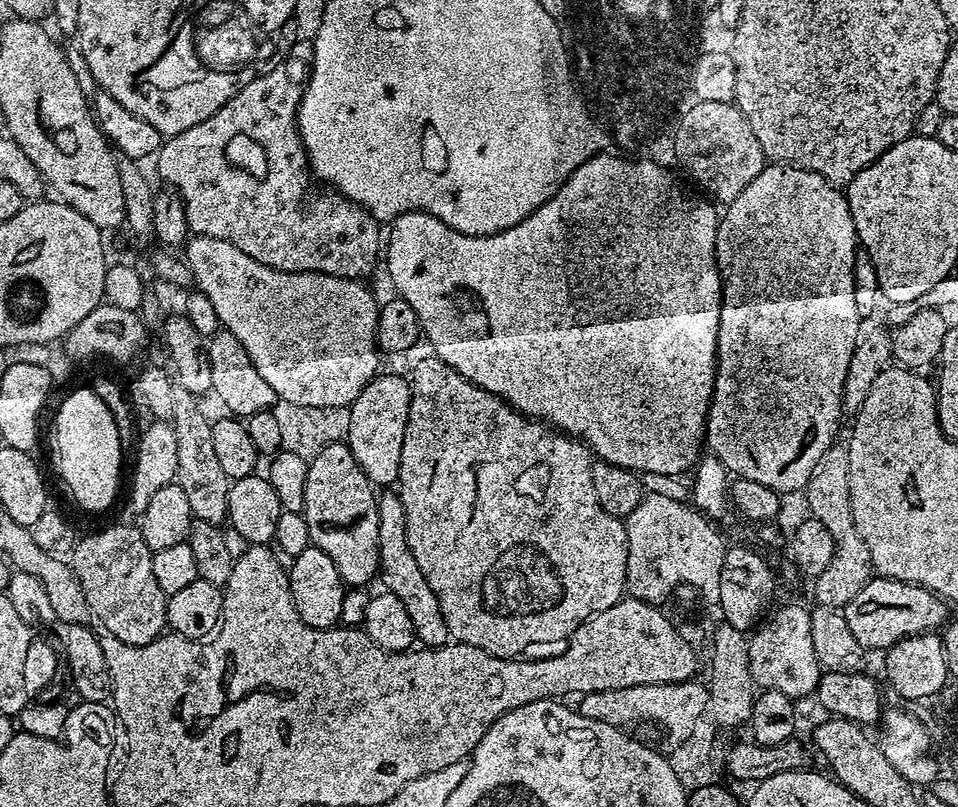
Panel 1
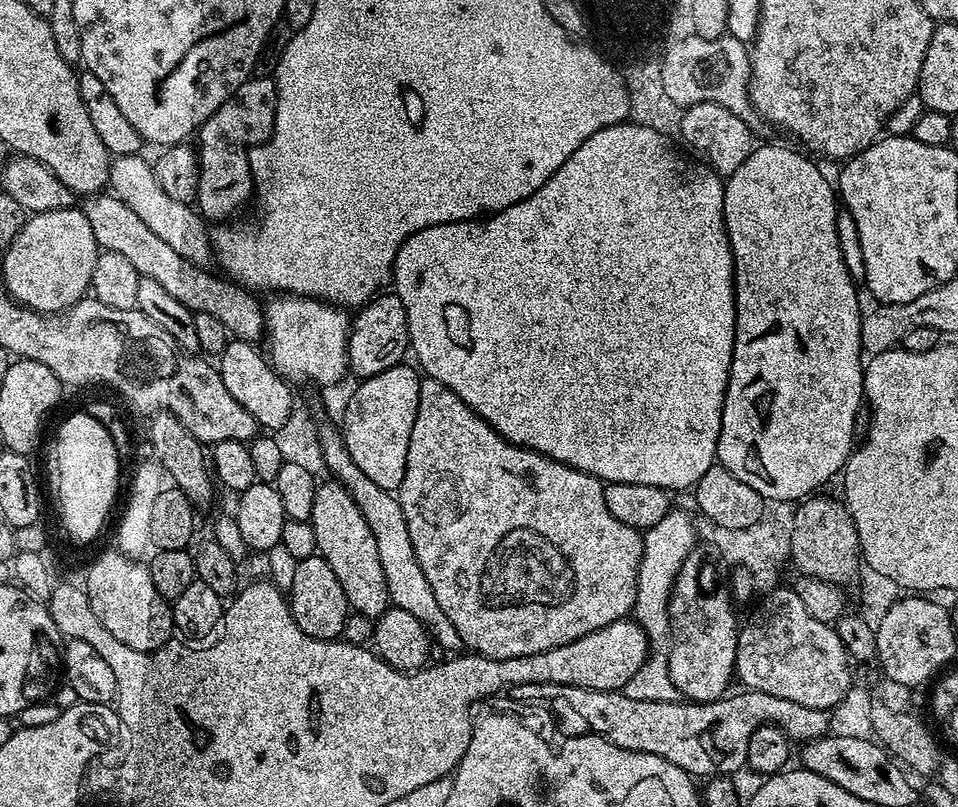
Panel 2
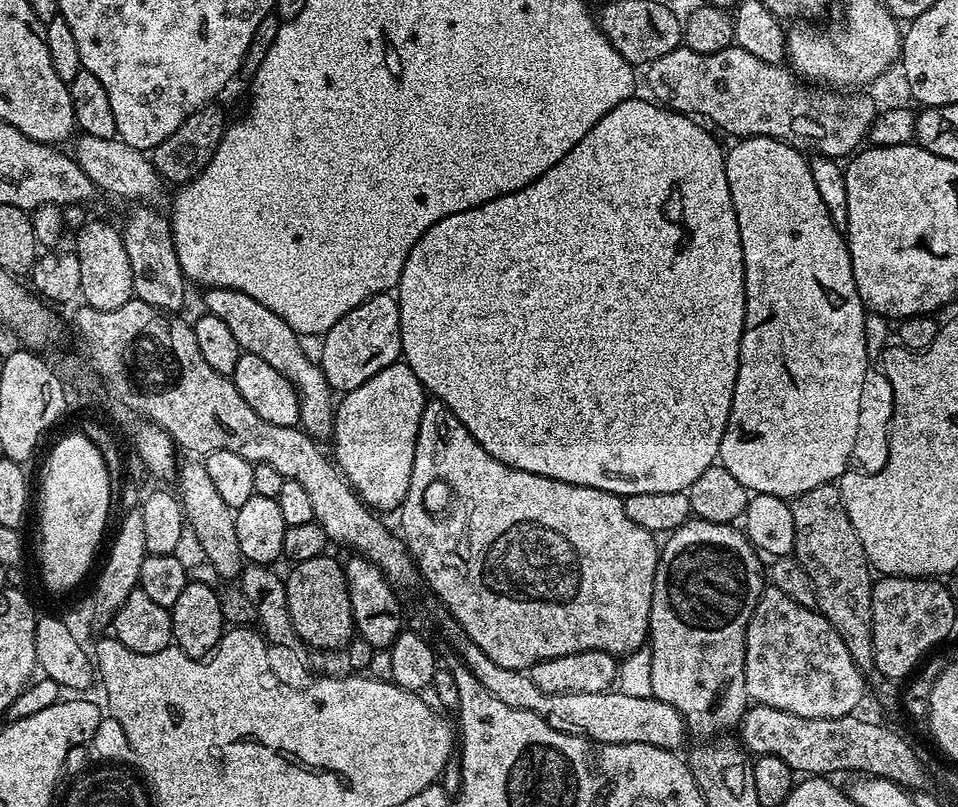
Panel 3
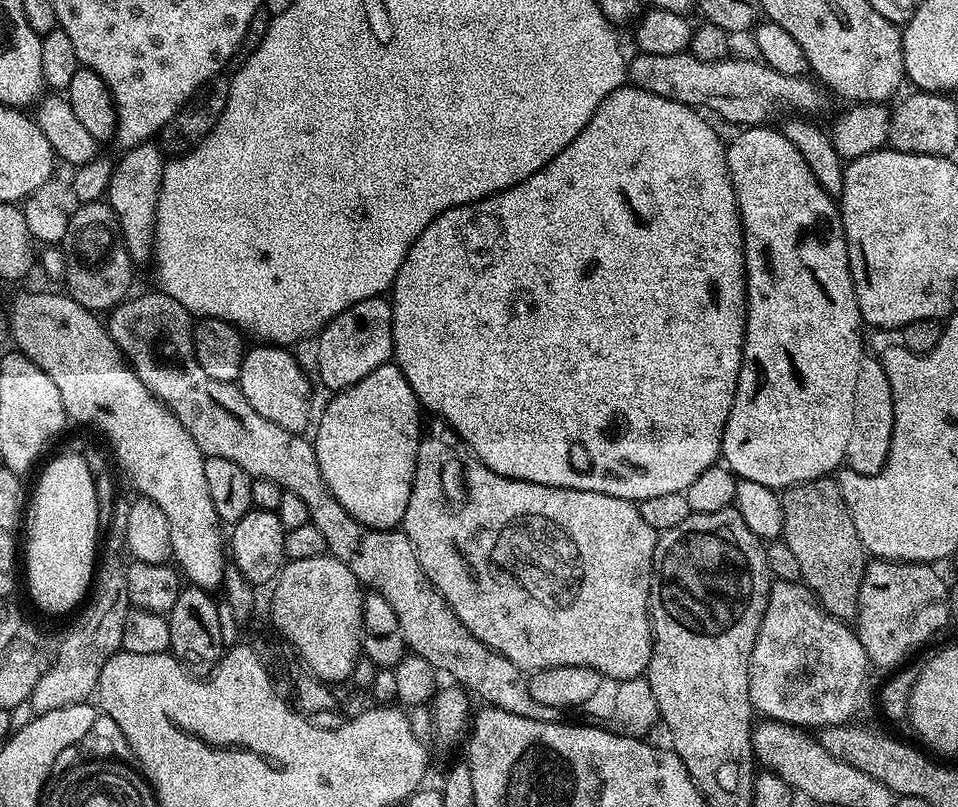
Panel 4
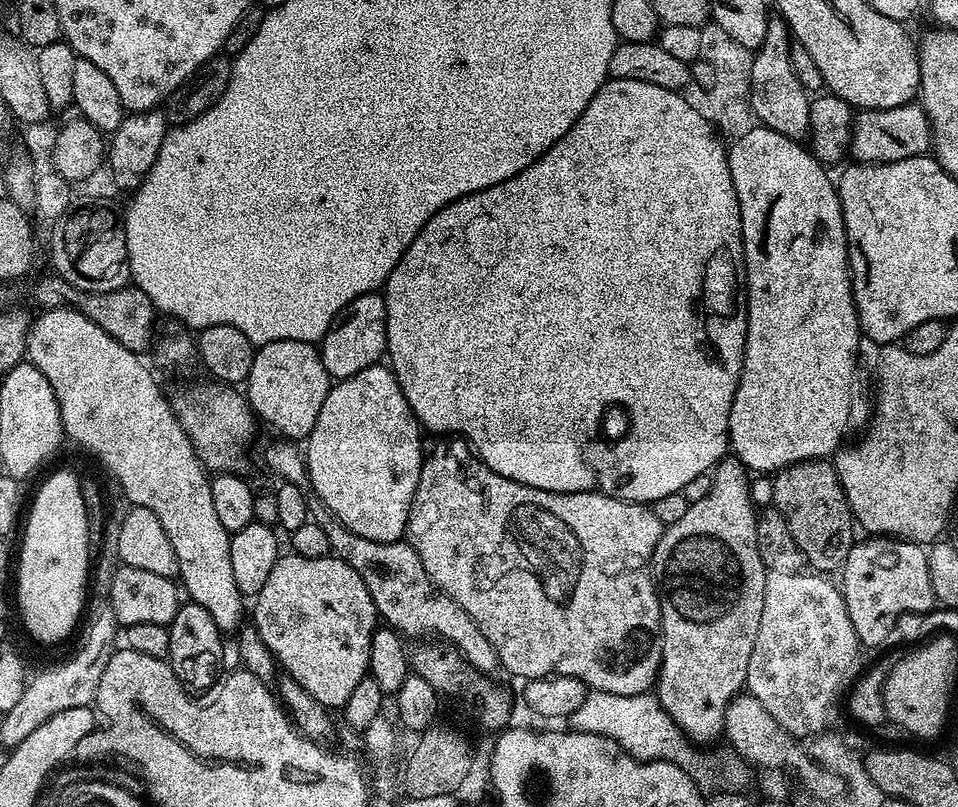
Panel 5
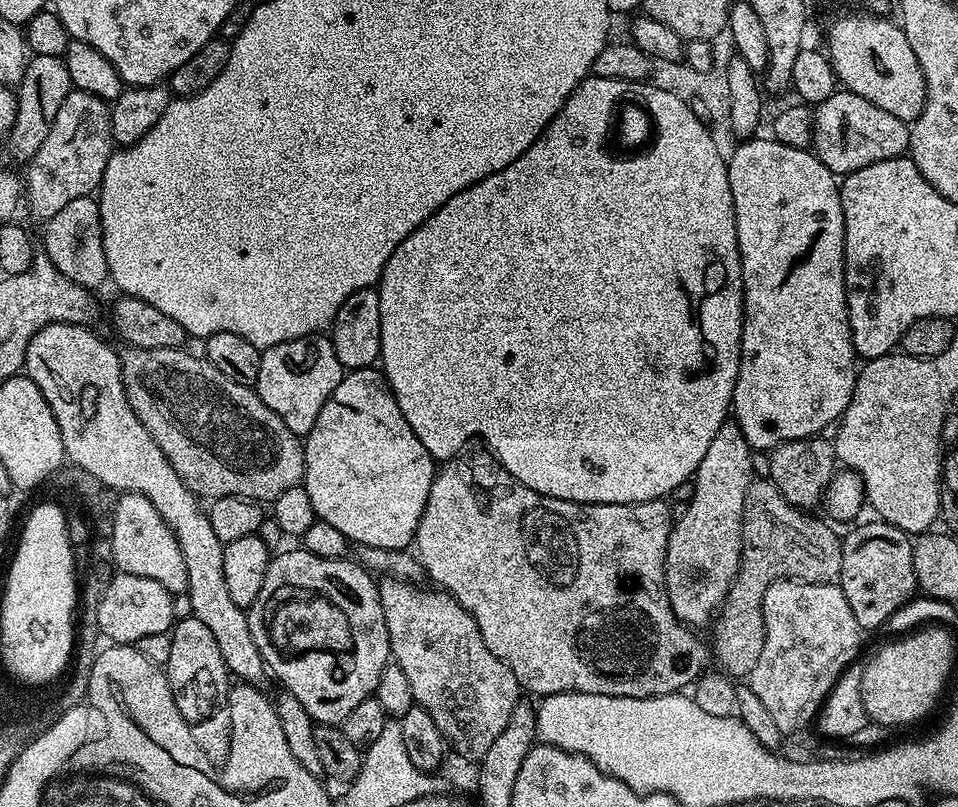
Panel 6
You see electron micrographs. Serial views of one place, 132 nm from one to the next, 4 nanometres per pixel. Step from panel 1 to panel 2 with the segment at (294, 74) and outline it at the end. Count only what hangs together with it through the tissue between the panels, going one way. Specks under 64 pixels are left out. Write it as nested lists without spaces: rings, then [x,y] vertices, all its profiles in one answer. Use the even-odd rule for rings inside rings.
[[[253,75],[206,122],[198,129],[200,144],[200,173],[198,174],[198,194],[195,203],[199,211],[209,221],[224,222],[227,216],[232,216],[244,203],[254,196],[252,171],[248,165],[248,149],[264,144],[272,137],[274,116],[276,114],[276,82],[266,76]]]

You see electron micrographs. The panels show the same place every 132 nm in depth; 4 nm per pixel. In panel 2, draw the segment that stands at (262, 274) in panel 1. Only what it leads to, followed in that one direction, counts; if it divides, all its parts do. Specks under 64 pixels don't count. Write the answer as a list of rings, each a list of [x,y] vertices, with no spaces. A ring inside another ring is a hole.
[[[143,155],[118,156],[112,160],[112,165],[108,171],[108,188],[111,195],[117,196],[162,242],[167,242],[177,254],[182,254],[190,262],[201,266],[208,266],[213,263],[214,253],[212,250],[212,237],[209,225],[205,217],[192,204],[183,204],[175,198],[170,198],[162,186],[158,186],[155,167],[143,160]],[[280,294],[266,304],[267,355],[270,363],[285,380],[313,380],[316,386],[330,385],[347,377],[348,330],[350,316],[345,309],[326,304],[323,300],[310,300],[306,296]]]

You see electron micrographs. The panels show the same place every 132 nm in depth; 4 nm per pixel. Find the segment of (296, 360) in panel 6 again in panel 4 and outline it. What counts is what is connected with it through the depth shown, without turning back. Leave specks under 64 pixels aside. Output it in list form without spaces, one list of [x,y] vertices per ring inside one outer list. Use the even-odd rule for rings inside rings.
[[[249,347],[245,351],[238,381],[240,393],[254,410],[258,410],[258,414],[262,414],[262,418],[270,418],[270,422],[282,426],[282,430],[307,433],[313,423],[314,412],[312,416],[312,384],[303,366],[288,353],[291,351],[287,347],[256,347],[260,348]]]

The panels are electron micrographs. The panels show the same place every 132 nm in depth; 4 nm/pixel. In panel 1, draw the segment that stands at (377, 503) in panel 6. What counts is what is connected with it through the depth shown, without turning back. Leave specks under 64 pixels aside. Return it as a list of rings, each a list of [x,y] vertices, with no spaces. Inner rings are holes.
[[[377,374],[349,407],[350,426],[346,439],[358,466],[362,466],[366,478],[376,486],[392,486],[400,479],[402,442],[406,438],[412,393],[412,385],[405,377],[403,380],[400,376],[384,375]]]

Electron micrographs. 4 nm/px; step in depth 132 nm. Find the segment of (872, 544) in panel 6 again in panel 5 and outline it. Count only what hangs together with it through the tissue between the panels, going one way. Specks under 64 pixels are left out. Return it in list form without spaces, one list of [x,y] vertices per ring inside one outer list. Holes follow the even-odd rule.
[[[875,534],[869,535],[868,540],[857,539],[852,545],[850,554],[844,560],[844,567],[842,575],[844,581],[839,581],[838,587],[844,593],[844,601],[846,602],[846,614],[850,614],[850,626],[854,626],[854,634],[860,639],[861,645],[865,649],[880,648],[893,635],[893,628],[902,615],[916,613],[928,613],[937,607],[936,595],[934,594],[934,586],[930,586],[930,566],[928,565],[928,553],[921,545],[911,540],[898,540],[890,536],[877,536]]]

